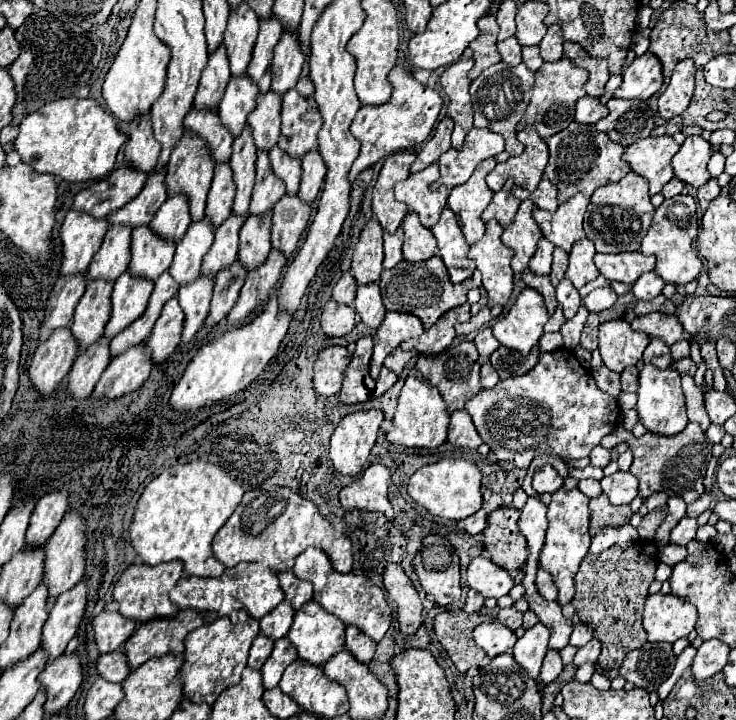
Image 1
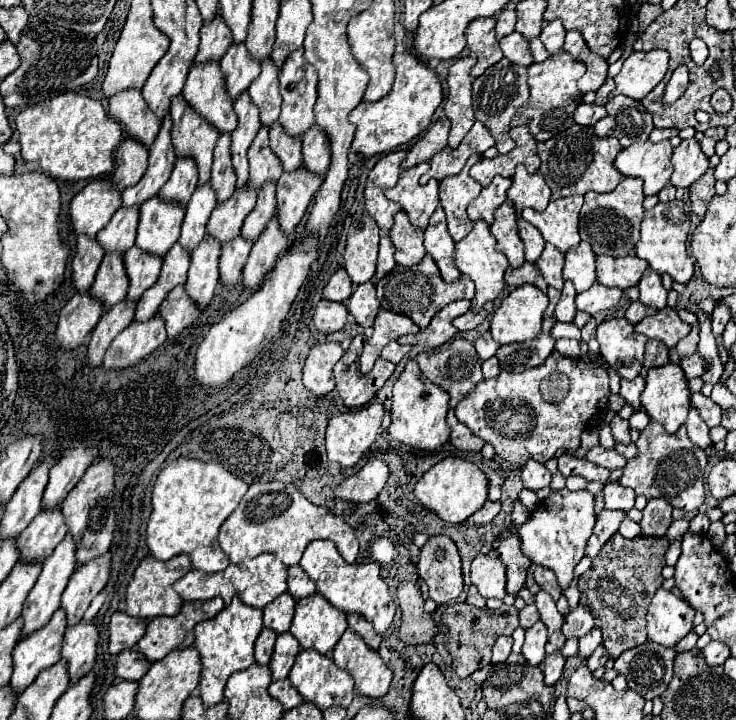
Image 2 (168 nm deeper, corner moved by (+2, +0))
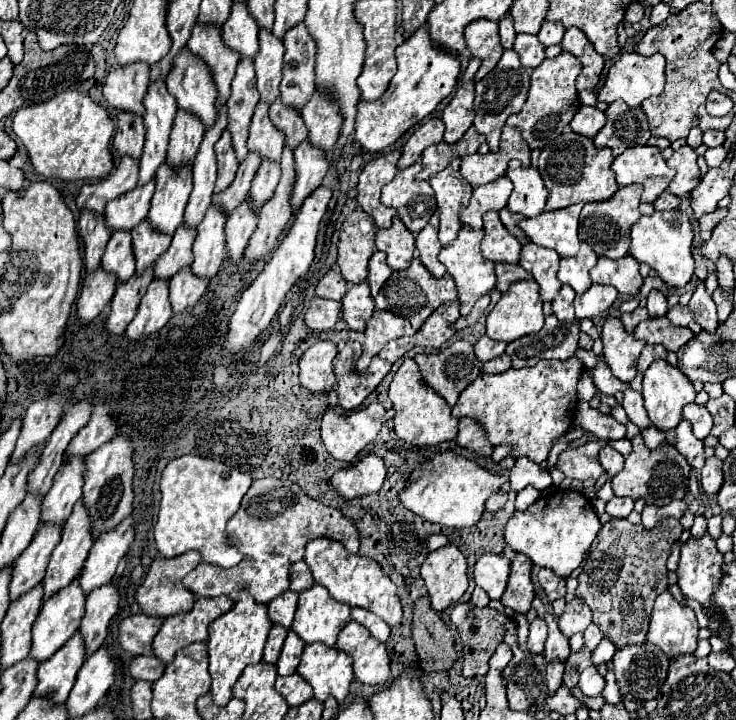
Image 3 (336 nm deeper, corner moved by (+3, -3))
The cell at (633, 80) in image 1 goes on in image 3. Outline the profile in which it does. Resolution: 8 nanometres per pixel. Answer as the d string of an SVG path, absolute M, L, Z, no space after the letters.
M637 52L633 54L621 54L621 58L611 66L607 80L603 88L599 90L599 102L615 102L623 100L627 106L639 106L645 98L649 96L659 96L665 88L665 58L663 54L653 54L653 56L641 56Z

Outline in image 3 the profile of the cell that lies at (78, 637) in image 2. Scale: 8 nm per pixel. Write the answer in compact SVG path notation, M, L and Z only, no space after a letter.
M109 582L105 586L93 590L87 596L85 616L79 626L79 632L85 640L85 654L87 656L101 648L101 644L107 636L109 620L117 612L117 606L119 606L119 592L117 592L115 582Z

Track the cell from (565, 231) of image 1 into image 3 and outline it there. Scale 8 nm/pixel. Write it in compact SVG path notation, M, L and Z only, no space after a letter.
M573 204L555 212L543 212L539 218L525 218L517 226L537 246L553 248L559 256L575 256L579 252L579 212L583 204Z

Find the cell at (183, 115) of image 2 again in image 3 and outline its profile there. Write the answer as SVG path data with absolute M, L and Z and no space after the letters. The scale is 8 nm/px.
M181 50L175 56L173 70L167 76L167 90L175 96L177 106L195 114L205 130L215 124L217 110L215 110L215 84L211 72L199 58Z

